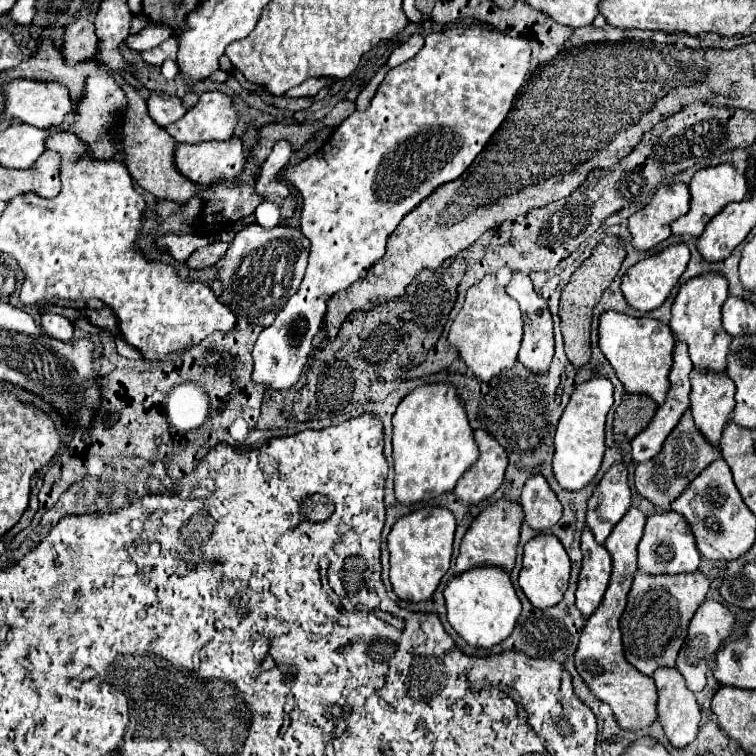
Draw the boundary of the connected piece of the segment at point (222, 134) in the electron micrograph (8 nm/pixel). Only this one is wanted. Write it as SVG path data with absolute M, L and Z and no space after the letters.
M220 91L202 93L198 103L184 117L166 127L178 143L192 141L226 141L236 127L236 111L232 99Z

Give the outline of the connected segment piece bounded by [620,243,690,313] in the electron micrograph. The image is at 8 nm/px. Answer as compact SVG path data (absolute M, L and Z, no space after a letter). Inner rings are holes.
M676 243L676 245L670 245L666 247L664 251L660 251L658 255L652 255L652 257L646 257L642 261L638 261L638 265L632 265L626 275L622 277L622 295L626 299L626 303L636 309L636 311L654 311L658 309L666 297L670 295L670 291L676 287L678 279L682 277L682 273L686 271L686 265L690 261L690 251L686 245L682 243Z

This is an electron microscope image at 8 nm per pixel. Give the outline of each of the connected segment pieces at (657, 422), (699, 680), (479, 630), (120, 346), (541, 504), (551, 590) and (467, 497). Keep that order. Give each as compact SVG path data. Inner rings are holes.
M682 341L676 343L674 347L674 363L672 363L672 371L670 371L670 391L668 391L668 397L664 401L664 405L658 407L654 419L650 421L650 425L636 437L632 439L632 457L636 463L642 463L642 461L650 461L652 457L656 457L656 453L660 453L660 447L664 445L668 433L672 433L672 429L678 425L680 417L684 415L684 411L690 409L690 373L692 373L692 361L688 357L688 351L686 351L686 345Z
M704 601L698 611L694 613L690 627L688 627L688 637L680 649L678 661L676 661L676 669L682 673L682 677L686 679L686 687L694 693L702 691L706 685L706 671L708 671L708 659L710 655L716 655L718 649L730 639L734 631L734 615L716 601Z
M478 567L450 579L450 583L444 589L444 599L450 625L468 645L476 649L490 649L500 641L508 639L522 611L522 603L516 597L510 573L498 567Z
M116 339L116 351L128 359L142 359L142 355L138 351L134 351L124 339Z
M534 475L526 481L520 505L524 521L536 531L556 525L562 517L562 505L542 475Z
M536 535L524 545L524 561L522 561L522 571L518 585L528 597L528 601L538 607L538 609L548 609L554 607L562 601L562 595L568 587L568 577L570 577L570 559L564 549L564 545L554 537L554 535Z
M476 431L474 437L480 449L478 463L472 469L468 469L468 473L464 473L464 477L454 489L454 495L468 507L496 493L508 465L506 451L498 445L494 437L490 437L486 431Z

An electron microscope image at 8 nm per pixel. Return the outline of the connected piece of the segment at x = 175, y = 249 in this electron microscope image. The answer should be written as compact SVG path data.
M192 233L192 235L182 235L182 237L176 237L176 235L164 235L156 241L158 247L166 247L168 253L176 259L176 261L188 261L190 255L204 247L204 243L208 243L208 237L204 237L202 233Z

